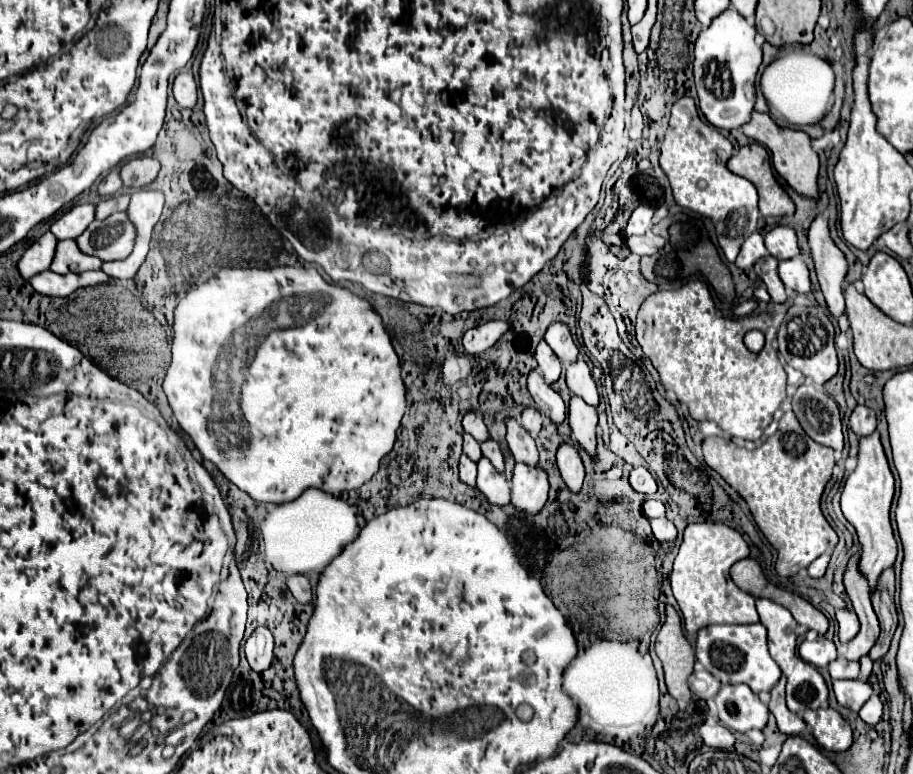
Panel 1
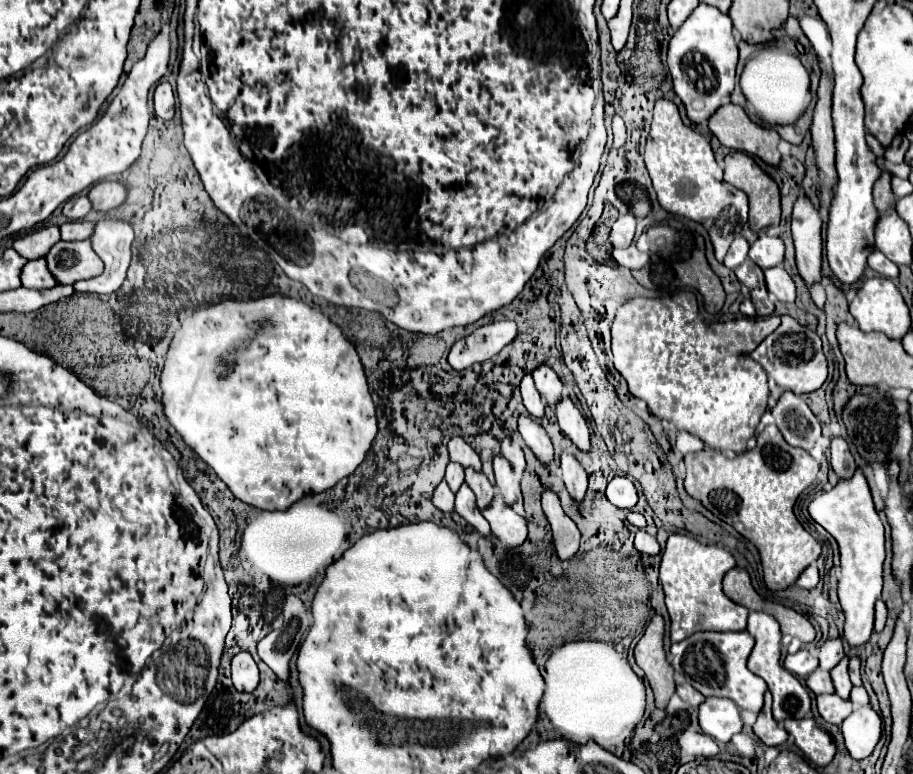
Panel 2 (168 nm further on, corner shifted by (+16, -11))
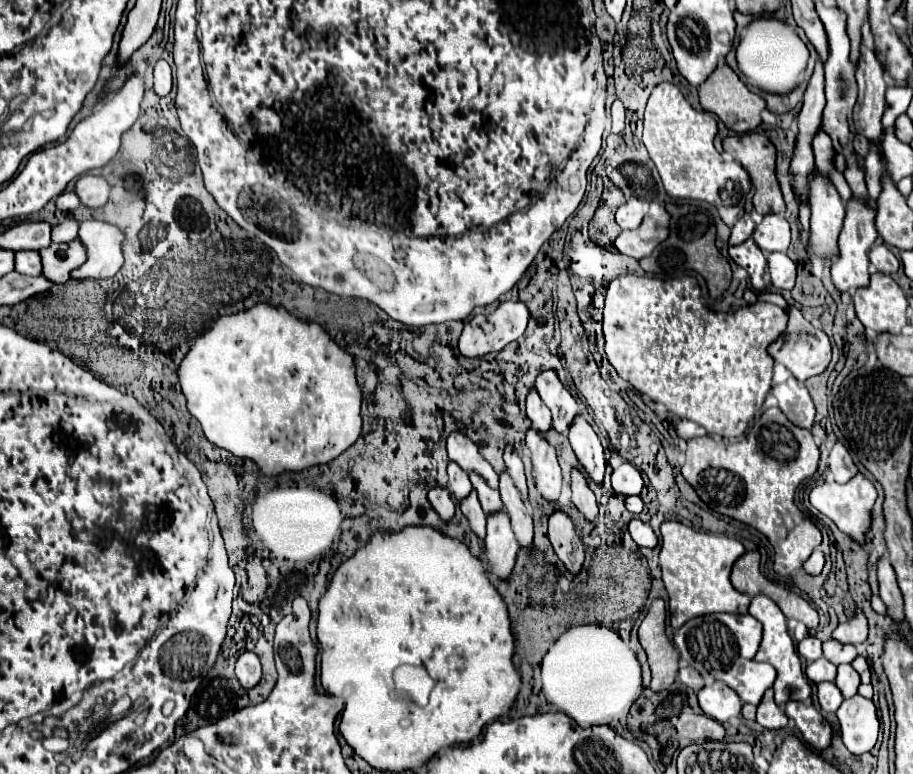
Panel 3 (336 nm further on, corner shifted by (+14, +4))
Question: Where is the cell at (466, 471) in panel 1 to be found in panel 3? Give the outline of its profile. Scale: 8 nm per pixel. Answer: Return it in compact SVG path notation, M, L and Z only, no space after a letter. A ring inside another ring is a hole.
M434 487L434 489L430 489L430 493L428 493L428 501L430 501L430 505L432 505L432 509L438 513L438 517L444 521L444 523L448 523L452 517L454 517L454 509L456 509L456 505L454 505L454 501L452 501L452 497L450 497L450 491L446 491L446 489L438 489L438 487Z

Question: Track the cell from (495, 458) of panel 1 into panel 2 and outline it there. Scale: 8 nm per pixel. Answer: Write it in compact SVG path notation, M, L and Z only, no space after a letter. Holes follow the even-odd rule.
M466 468L466 484L474 490L478 508L484 510L492 502L492 498L494 498L494 488L488 482L486 474L484 472L472 472L472 468Z

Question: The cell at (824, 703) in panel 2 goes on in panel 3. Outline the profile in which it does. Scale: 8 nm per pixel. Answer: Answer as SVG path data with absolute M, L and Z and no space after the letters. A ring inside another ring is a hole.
M818 683L816 691L818 691L818 703L820 703L822 711L826 711L826 713L834 713L840 707L840 703L844 701L842 693L838 691L838 687L834 683Z

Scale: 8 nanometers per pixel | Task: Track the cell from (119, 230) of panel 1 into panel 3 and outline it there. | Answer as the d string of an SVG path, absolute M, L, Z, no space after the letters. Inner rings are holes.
M78 239L72 243L52 243L50 247L40 249L40 257L42 275L52 283L66 283L70 271L86 261L86 249Z

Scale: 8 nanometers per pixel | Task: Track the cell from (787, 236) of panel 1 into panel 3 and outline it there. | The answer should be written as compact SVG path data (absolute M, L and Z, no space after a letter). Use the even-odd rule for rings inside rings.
M766 215L760 225L756 225L754 241L764 253L786 251L790 245L790 225L784 217Z

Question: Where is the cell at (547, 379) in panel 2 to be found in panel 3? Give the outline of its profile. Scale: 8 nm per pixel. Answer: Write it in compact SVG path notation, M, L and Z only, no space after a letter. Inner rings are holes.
M542 371L536 379L536 391L544 405L552 411L552 427L558 433L566 433L580 413L574 395L560 383L554 371Z

